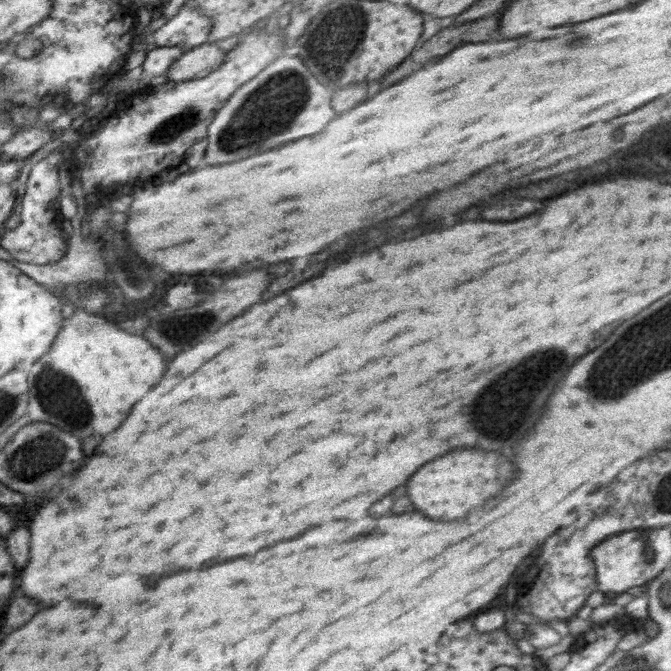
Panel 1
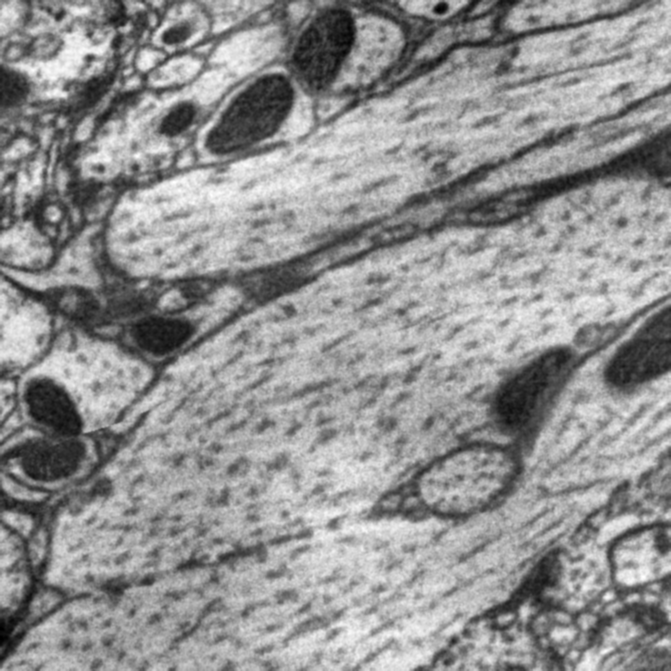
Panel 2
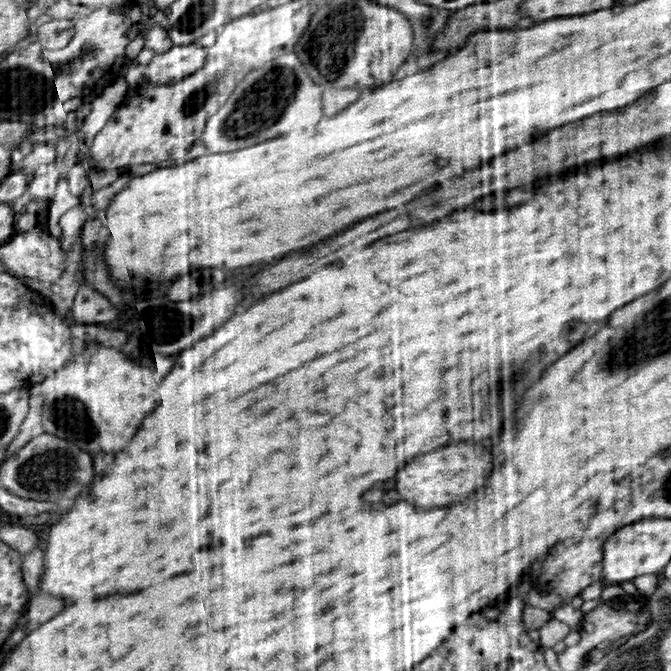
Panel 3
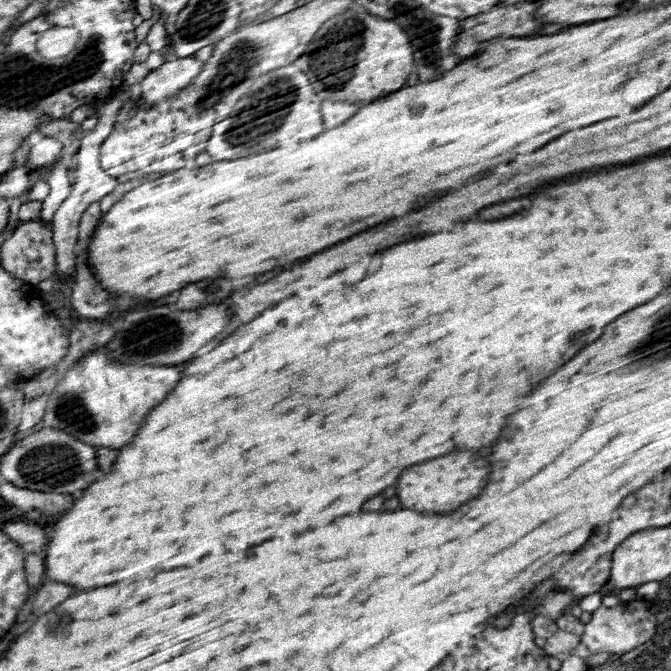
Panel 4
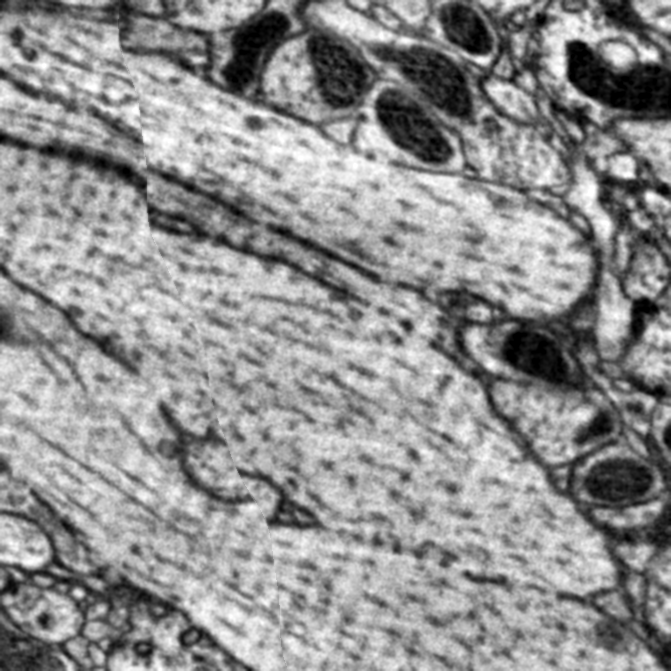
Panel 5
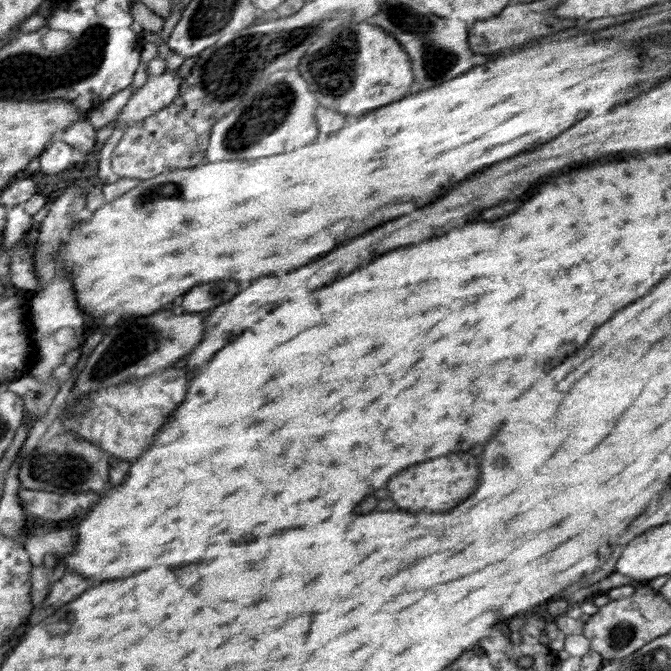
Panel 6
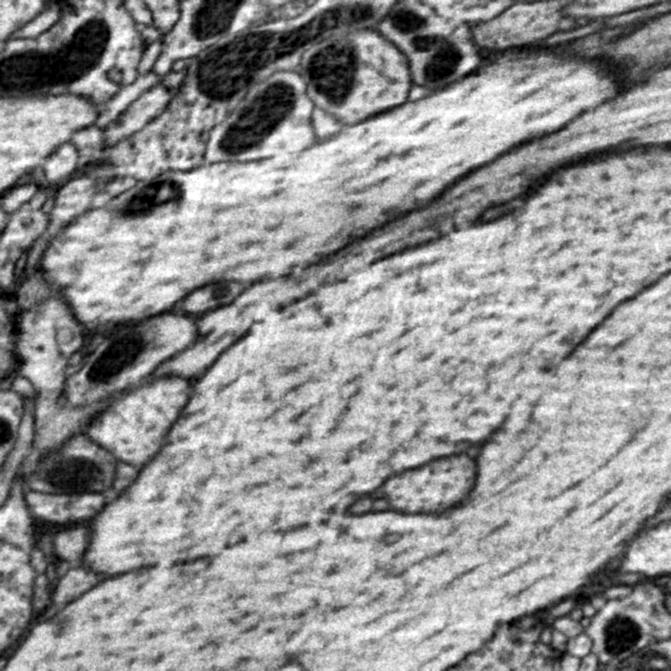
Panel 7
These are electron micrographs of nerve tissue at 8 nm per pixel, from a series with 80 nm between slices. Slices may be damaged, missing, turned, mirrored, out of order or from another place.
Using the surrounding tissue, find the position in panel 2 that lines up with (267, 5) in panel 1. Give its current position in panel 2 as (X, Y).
(254, 8)

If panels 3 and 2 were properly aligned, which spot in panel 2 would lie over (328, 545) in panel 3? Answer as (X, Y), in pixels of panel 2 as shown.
(344, 550)

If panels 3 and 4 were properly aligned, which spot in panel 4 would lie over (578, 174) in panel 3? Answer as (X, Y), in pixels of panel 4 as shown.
(581, 182)

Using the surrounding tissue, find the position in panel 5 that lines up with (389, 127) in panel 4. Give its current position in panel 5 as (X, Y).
(284, 140)

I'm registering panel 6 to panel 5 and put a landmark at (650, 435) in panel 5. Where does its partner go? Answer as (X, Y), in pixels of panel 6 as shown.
(23, 422)

